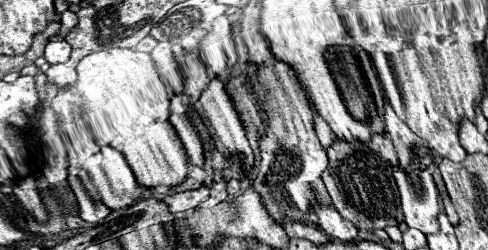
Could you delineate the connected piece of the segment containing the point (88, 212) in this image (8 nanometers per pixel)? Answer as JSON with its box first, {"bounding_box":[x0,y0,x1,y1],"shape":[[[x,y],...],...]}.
{"bounding_box":[67,176,109,224],"shape":[[[69,176],[67,178],[75,198],[77,198],[77,204],[79,204],[79,216],[85,220],[85,222],[91,222],[91,224],[101,224],[107,216],[109,216],[109,208],[101,202],[93,202],[89,200],[89,196],[85,196],[85,190],[81,188],[81,182],[75,178],[75,176]]]}

